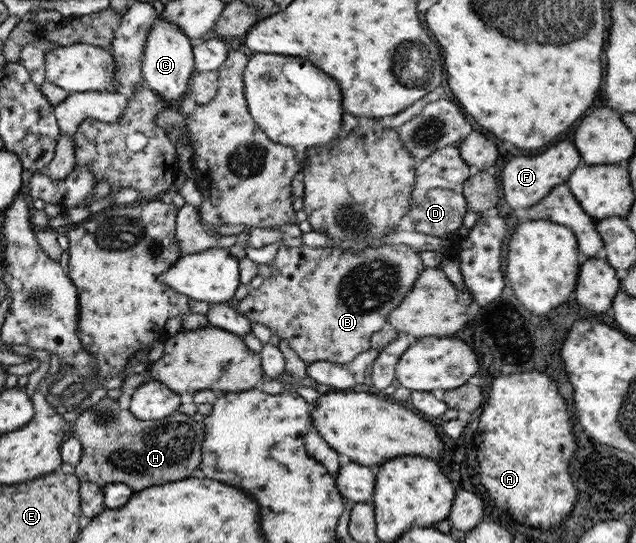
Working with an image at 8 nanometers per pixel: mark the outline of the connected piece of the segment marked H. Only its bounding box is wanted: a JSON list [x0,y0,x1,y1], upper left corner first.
[72,396,204,493]

